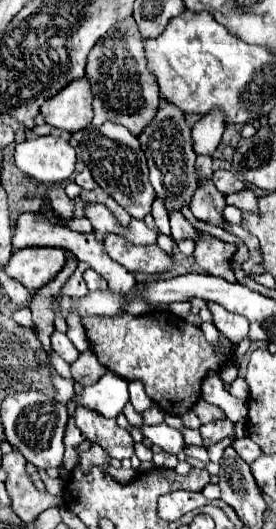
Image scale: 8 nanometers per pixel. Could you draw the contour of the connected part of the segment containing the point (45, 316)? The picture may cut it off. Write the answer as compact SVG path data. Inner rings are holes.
M66 262L64 270L50 284L40 288L36 292L36 296L34 296L34 302L30 304L32 320L36 324L36 334L38 334L38 338L40 338L40 342L42 342L42 346L44 346L48 356L50 356L50 334L54 332L54 322L52 322L52 316L50 316L50 306L52 306L54 296L60 294L60 288L64 286L64 282L74 272L74 268L76 268L74 262Z

